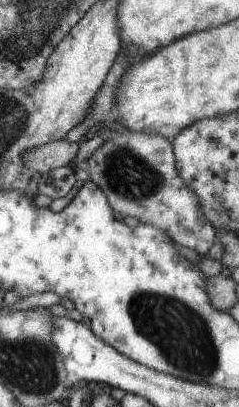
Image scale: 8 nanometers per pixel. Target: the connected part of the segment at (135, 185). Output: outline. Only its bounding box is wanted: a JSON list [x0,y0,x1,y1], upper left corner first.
[84,132,217,257]

